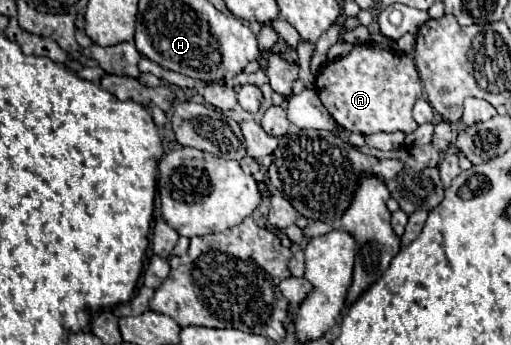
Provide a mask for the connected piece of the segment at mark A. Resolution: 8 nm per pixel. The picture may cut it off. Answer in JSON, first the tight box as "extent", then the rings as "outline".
{"extent":[315,44,423,134],"outline":[[[355,44],[347,56],[329,62],[321,70],[315,80],[315,90],[323,106],[347,134],[409,134],[417,128],[417,122],[413,120],[413,104],[423,96],[423,86],[411,56],[397,56],[371,44]]]}

